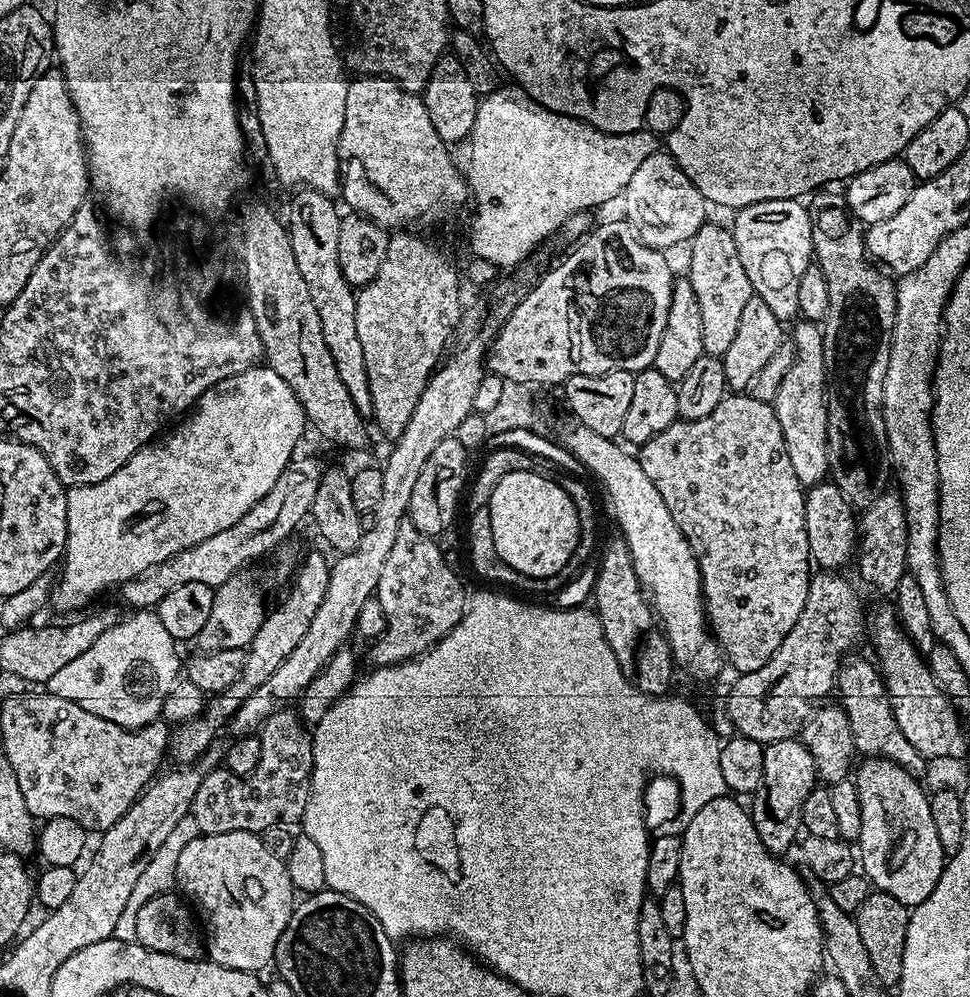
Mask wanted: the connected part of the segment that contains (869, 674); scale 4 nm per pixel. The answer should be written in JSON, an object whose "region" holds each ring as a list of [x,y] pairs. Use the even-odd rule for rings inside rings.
{"region":[[[848,658],[840,665],[840,672],[836,675],[835,691],[840,692],[844,713],[848,716],[850,730],[854,738],[857,753],[864,758],[879,758],[888,760],[906,772],[920,774],[926,765],[925,757],[920,755],[902,730],[898,730],[898,722],[894,718],[894,710],[890,706],[888,691],[884,685],[884,678],[879,667],[871,659],[852,660]]]}

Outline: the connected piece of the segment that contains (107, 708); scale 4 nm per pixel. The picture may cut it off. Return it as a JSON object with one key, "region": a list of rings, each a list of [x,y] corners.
{"region":[[[136,610],[131,613],[133,616],[117,619],[113,628],[106,630],[86,654],[78,654],[72,664],[62,666],[52,677],[46,681],[46,688],[51,695],[58,698],[66,698],[82,710],[90,710],[90,714],[98,714],[98,718],[106,718],[123,728],[144,728],[160,716],[162,702],[170,686],[181,675],[182,660],[176,653],[177,641],[162,626],[162,622],[156,617],[155,611]]]}

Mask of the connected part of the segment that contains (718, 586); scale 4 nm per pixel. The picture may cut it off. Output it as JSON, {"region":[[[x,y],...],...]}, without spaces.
{"region":[[[728,394],[706,418],[697,420],[681,420],[677,418],[662,434],[650,438],[650,442],[639,445],[638,459],[642,470],[646,470],[646,478],[658,486],[658,494],[662,494],[662,502],[670,510],[674,522],[682,530],[686,542],[692,547],[692,552],[696,555],[696,561],[700,567],[700,577],[704,587],[704,610],[708,617],[710,631],[716,638],[716,643],[720,645],[721,652],[724,653],[725,661],[729,665],[733,664],[737,673],[753,672],[766,662],[782,646],[782,638],[794,630],[794,622],[798,622],[798,614],[802,614],[802,606],[806,606],[806,594],[808,593],[808,582],[810,571],[810,542],[806,538],[806,518],[804,517],[804,497],[806,495],[805,485],[798,482],[798,474],[794,474],[794,466],[790,466],[790,454],[786,454],[786,442],[782,438],[782,426],[778,426],[778,414],[775,407],[766,401],[759,401],[751,394]]]}

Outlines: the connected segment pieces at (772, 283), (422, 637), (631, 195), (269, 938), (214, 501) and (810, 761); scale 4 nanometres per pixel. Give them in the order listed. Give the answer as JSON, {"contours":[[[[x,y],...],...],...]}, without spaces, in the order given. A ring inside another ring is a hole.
{"contours":[[[[799,199],[794,200],[767,200],[754,202],[750,206],[739,209],[735,213],[736,221],[730,224],[730,231],[734,238],[734,246],[738,246],[738,259],[742,262],[742,270],[746,270],[746,278],[750,278],[753,293],[766,306],[770,306],[774,318],[782,322],[792,322],[797,319],[800,307],[798,306],[798,285],[806,266],[813,263],[812,254],[812,222],[813,213],[803,208]]],[[[406,522],[394,537],[394,547],[382,569],[382,578],[378,578],[375,597],[382,604],[385,614],[385,630],[379,637],[371,641],[368,656],[376,668],[384,668],[387,664],[403,664],[405,660],[415,660],[433,648],[438,641],[447,636],[466,611],[466,596],[464,600],[464,584],[456,577],[454,569],[448,565],[444,552],[437,541],[431,536],[422,534],[410,522]]],[[[658,150],[638,166],[622,197],[623,215],[646,246],[669,250],[675,244],[687,245],[709,219],[710,205],[703,194],[686,178],[676,159],[666,150]]],[[[231,832],[230,834],[198,835],[182,854],[178,854],[176,884],[189,901],[200,903],[199,915],[208,919],[206,928],[206,956],[215,964],[239,972],[259,973],[273,963],[278,938],[292,917],[294,889],[285,861],[279,860],[266,850],[261,837],[254,832]]],[[[257,366],[247,368],[242,374],[234,374],[214,386],[210,386],[208,392],[203,392],[194,407],[183,417],[184,424],[176,428],[176,432],[161,435],[152,441],[150,446],[145,446],[136,451],[135,456],[128,459],[127,464],[120,467],[120,471],[110,474],[102,482],[94,482],[87,486],[72,486],[68,488],[66,498],[66,518],[68,519],[68,541],[64,547],[62,567],[58,572],[58,579],[51,591],[51,603],[56,603],[60,608],[80,608],[88,604],[100,591],[104,592],[108,587],[115,589],[126,583],[127,580],[138,578],[146,570],[158,566],[168,560],[169,555],[178,554],[186,550],[188,545],[197,544],[205,536],[212,536],[217,528],[228,528],[233,520],[240,517],[241,512],[247,512],[249,507],[256,503],[257,499],[264,495],[272,481],[280,476],[282,470],[286,470],[297,455],[296,447],[304,436],[306,419],[304,416],[304,405],[300,404],[294,394],[294,390],[275,373],[269,366]]],[[[795,739],[779,740],[773,744],[763,745],[763,749],[764,769],[760,786],[754,793],[756,802],[750,806],[750,815],[762,838],[762,846],[766,846],[773,856],[780,858],[785,855],[783,852],[792,843],[793,845],[797,843],[801,835],[802,806],[813,788],[817,787],[818,777],[814,758],[810,750],[806,750],[803,742],[797,743]]]]}

